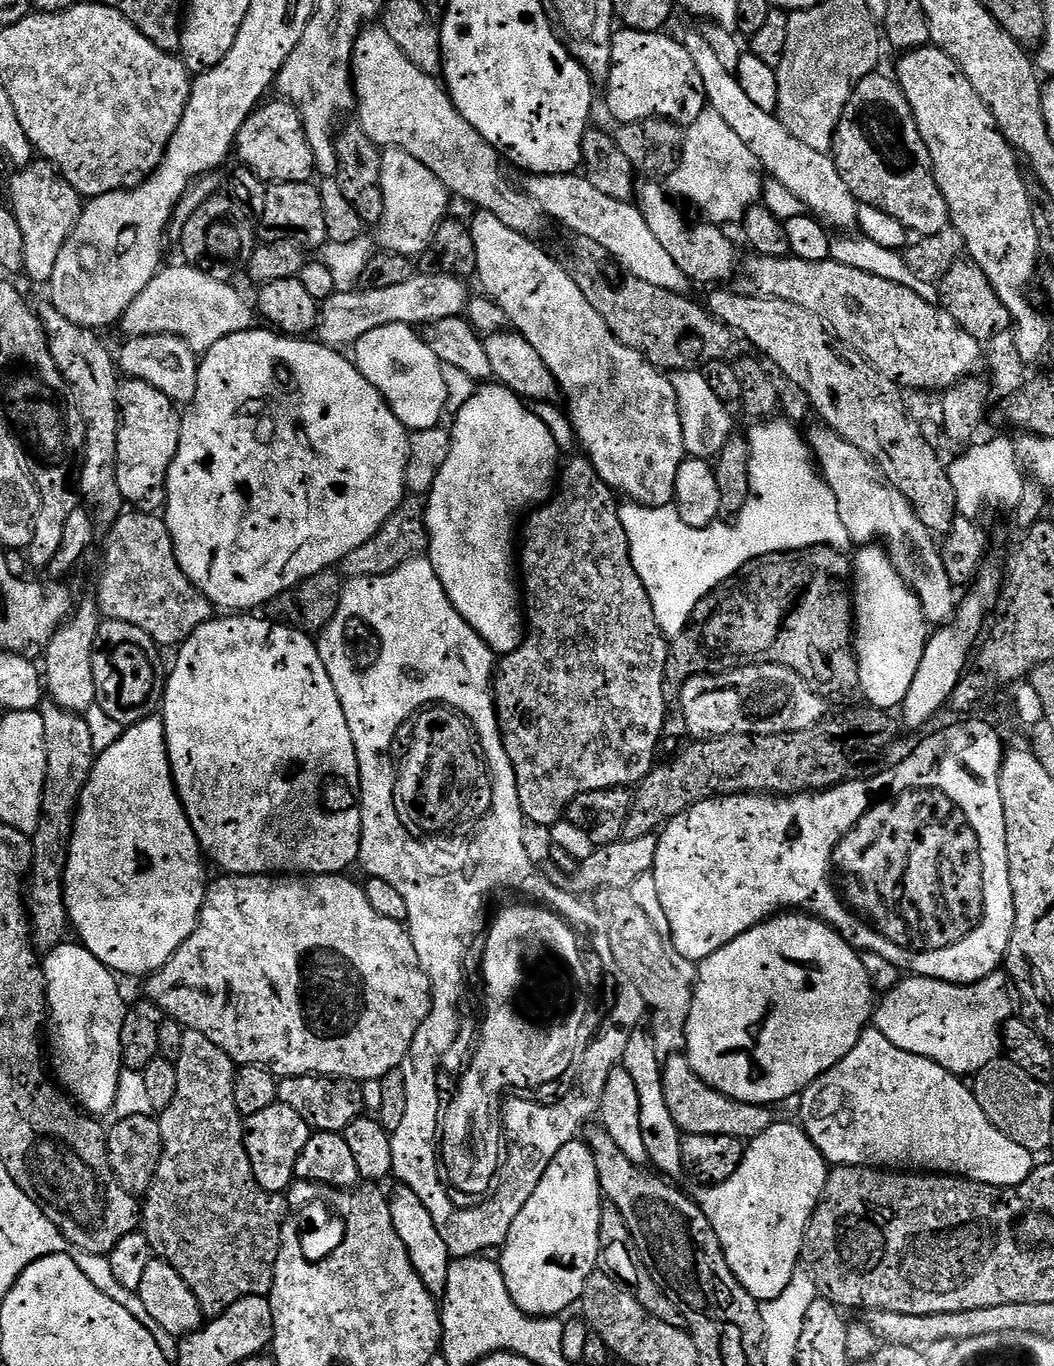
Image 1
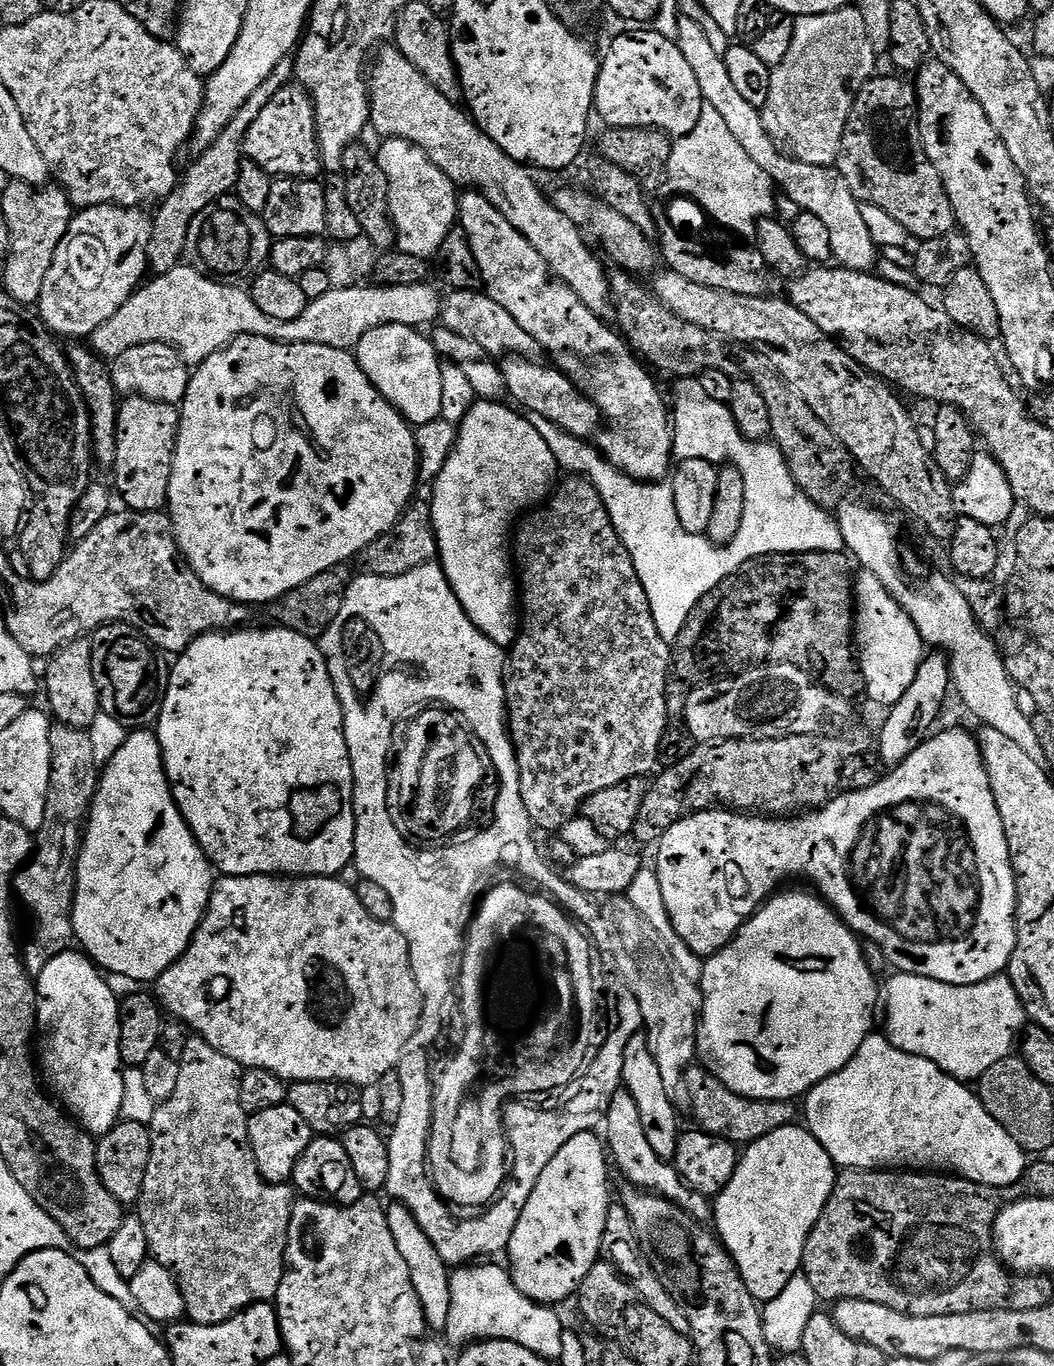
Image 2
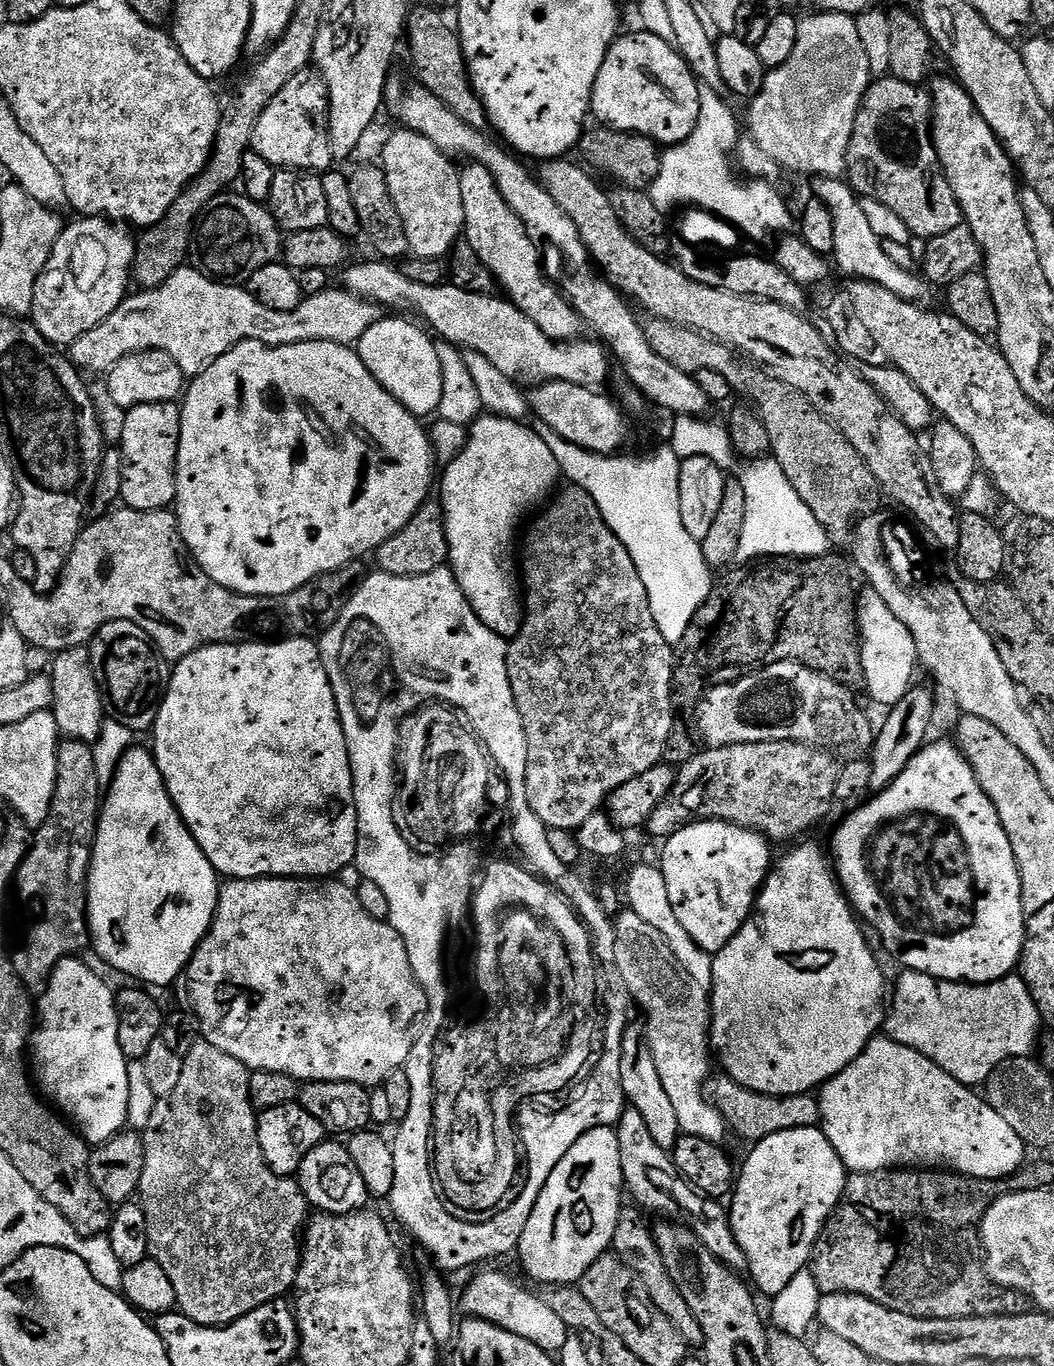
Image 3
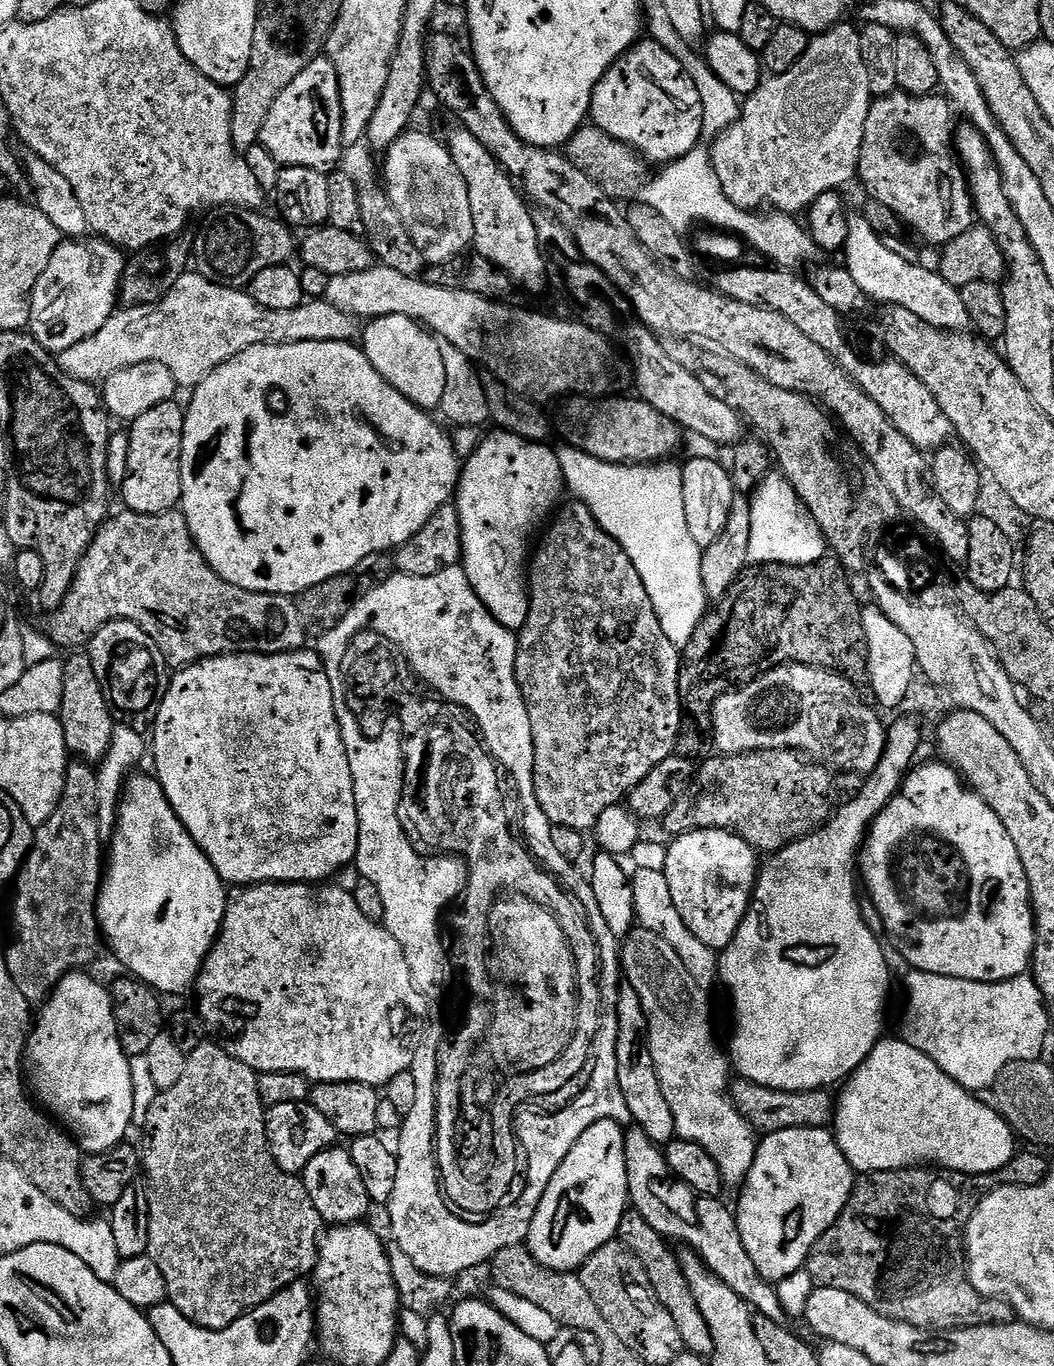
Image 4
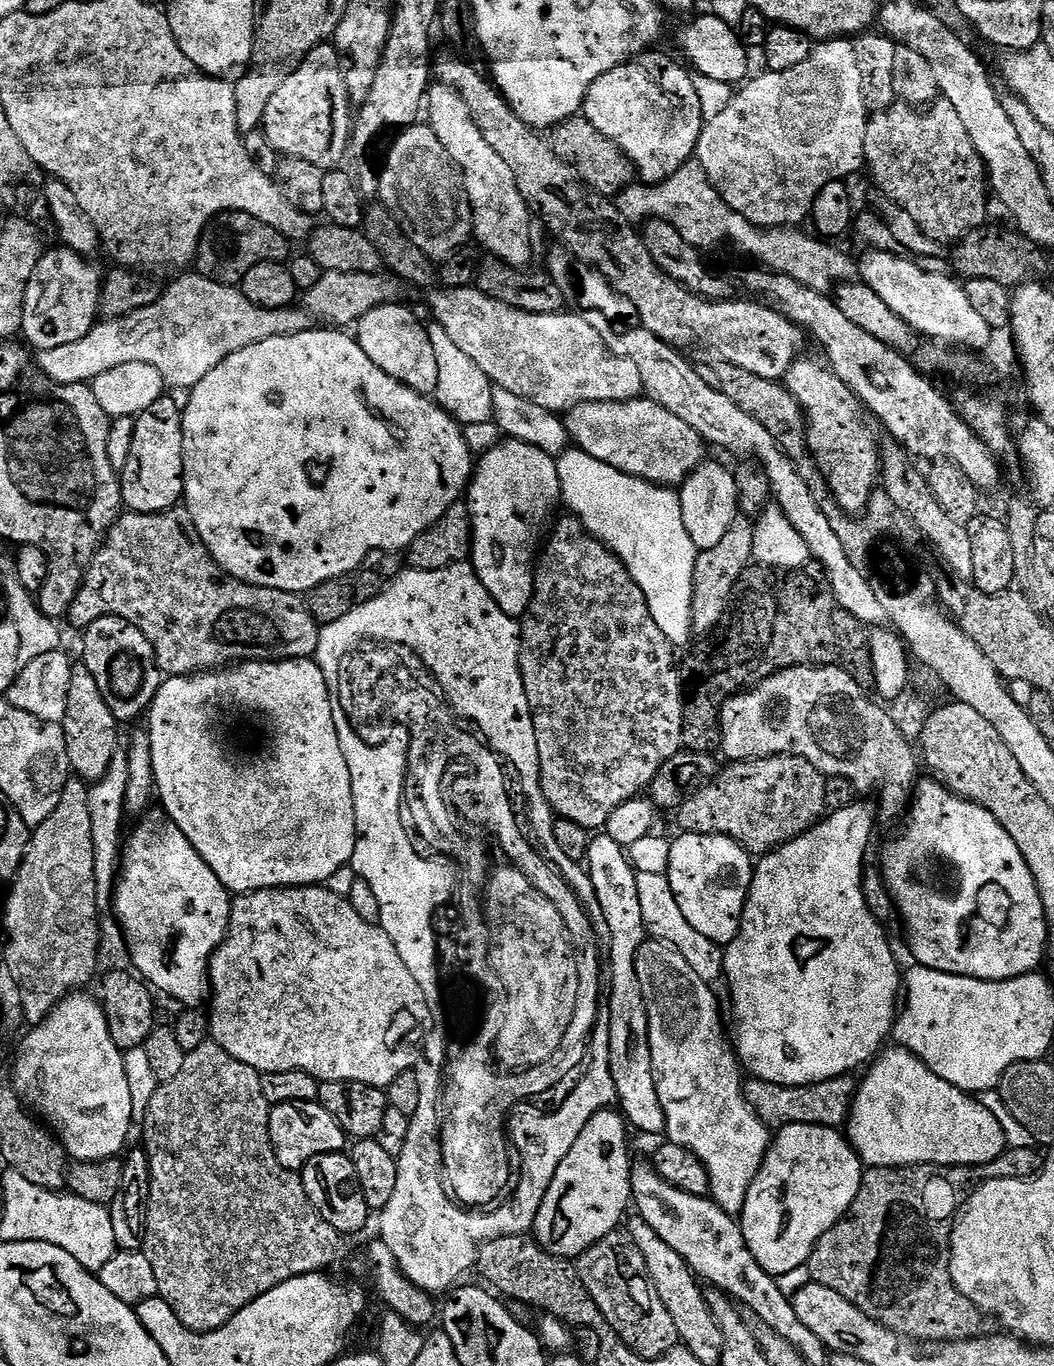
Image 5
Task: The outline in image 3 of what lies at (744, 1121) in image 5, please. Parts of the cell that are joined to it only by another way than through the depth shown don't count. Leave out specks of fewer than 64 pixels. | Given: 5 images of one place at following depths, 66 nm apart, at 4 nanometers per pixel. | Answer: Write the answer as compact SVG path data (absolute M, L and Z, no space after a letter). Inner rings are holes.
M624 910L615 917L616 929L614 930L614 962L618 962L618 975L626 988L630 990L635 1007L644 1011L643 1027L646 1029L650 1054L654 1054L654 1066L658 1066L658 1078L662 1078L662 1087L670 1097L674 1106L677 1129L685 1136L704 1138L715 1144L723 1141L723 1136L729 1135L728 1124L718 1114L718 1110L708 1103L704 1095L704 1083L714 1068L714 1060L710 1055L710 1029L712 1027L712 1010L710 1007L709 989L698 986L686 970L682 970L678 958L666 946L666 938L654 930L654 926L642 922L638 914L631 910Z

